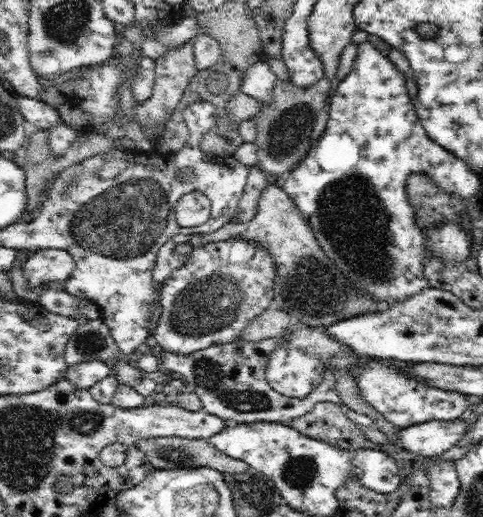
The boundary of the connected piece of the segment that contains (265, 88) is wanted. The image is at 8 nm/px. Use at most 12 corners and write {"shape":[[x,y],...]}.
{"shape":[[264,59],[244,72],[240,90],[269,105],[278,79]]}

